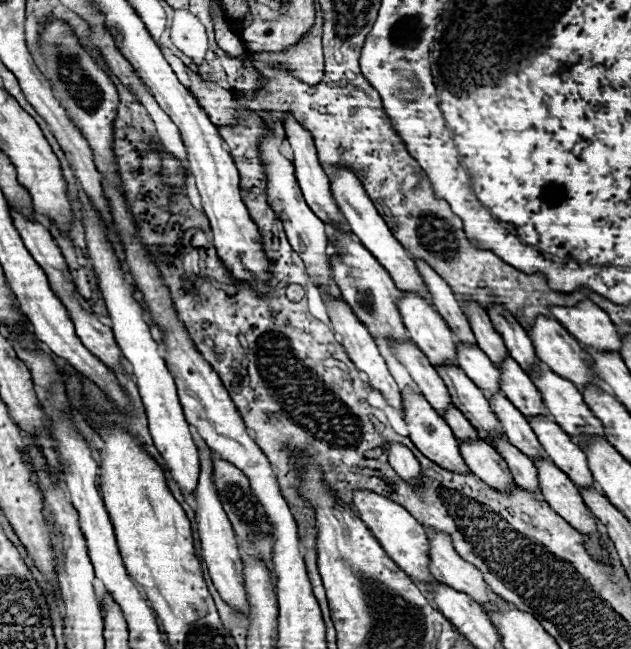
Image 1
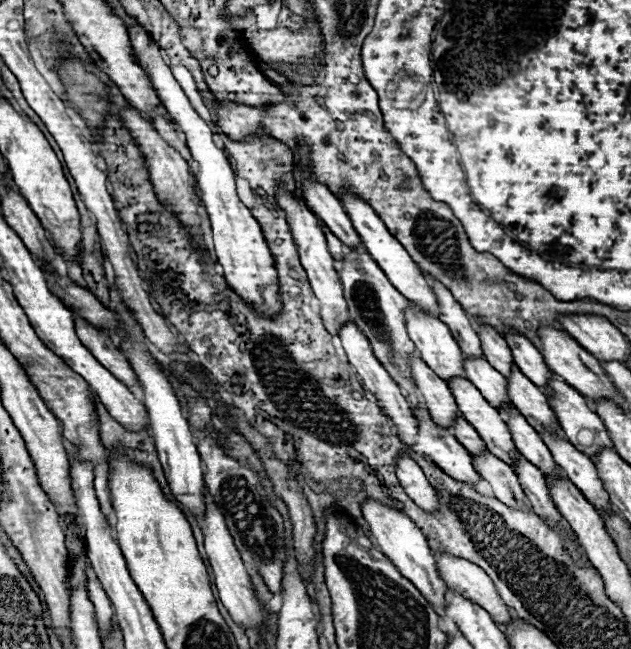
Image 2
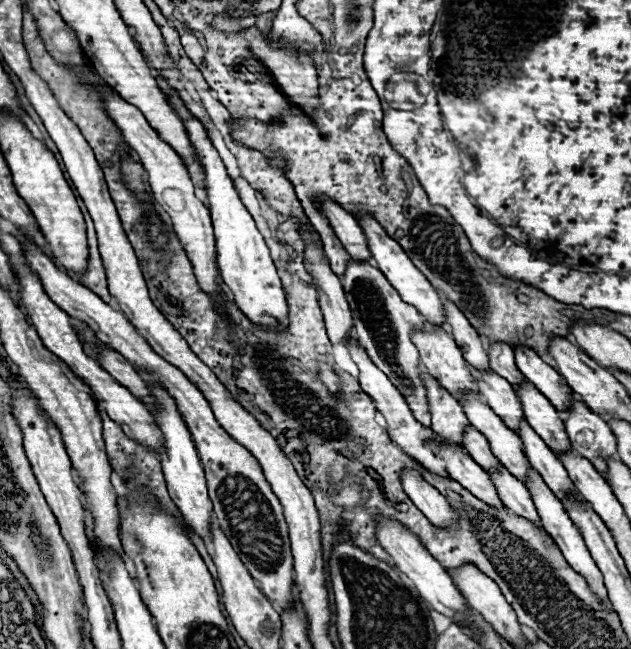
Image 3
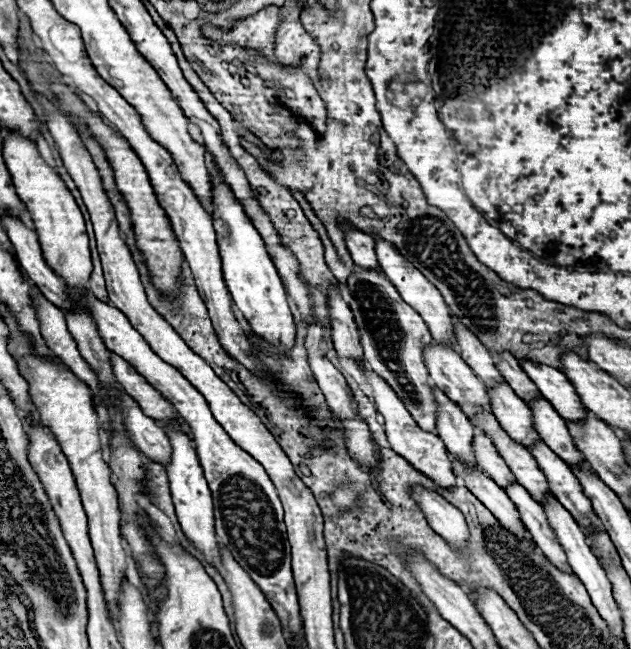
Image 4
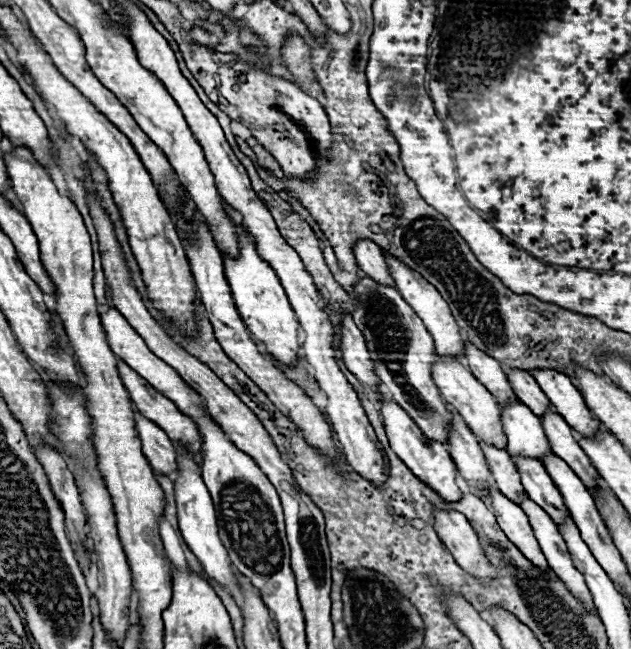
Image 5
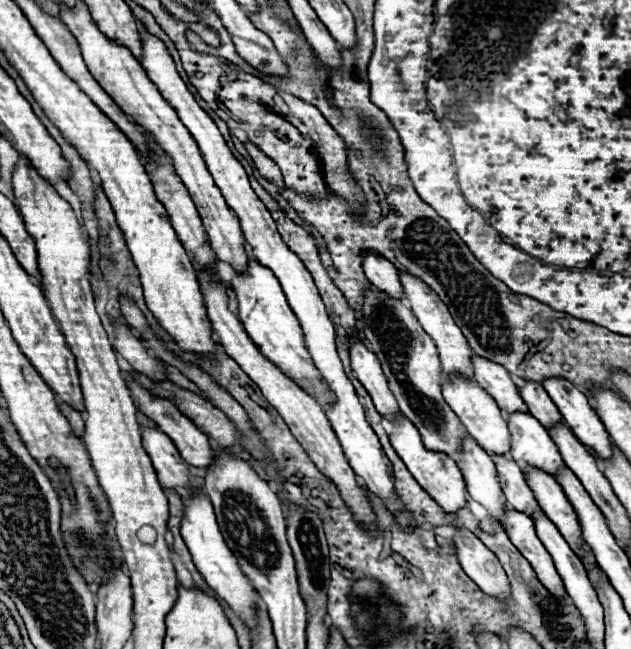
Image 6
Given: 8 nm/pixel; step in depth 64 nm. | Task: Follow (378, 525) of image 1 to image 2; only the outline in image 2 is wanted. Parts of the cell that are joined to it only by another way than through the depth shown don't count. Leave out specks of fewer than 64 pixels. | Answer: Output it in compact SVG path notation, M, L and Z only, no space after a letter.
M366 498L360 502L362 508L362 516L370 526L372 538L378 544L378 548L394 562L394 566L422 592L422 596L426 596L426 600L430 604L438 604L442 606L442 592L448 590L448 586L444 584L444 580L438 576L436 572L436 564L434 564L434 554L428 546L426 536L422 534L422 530L398 508L390 508L378 500Z

